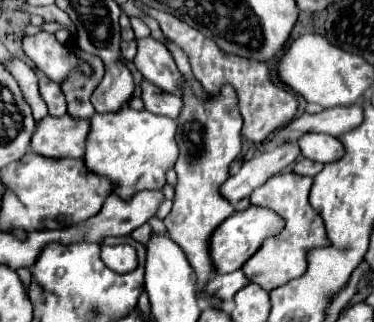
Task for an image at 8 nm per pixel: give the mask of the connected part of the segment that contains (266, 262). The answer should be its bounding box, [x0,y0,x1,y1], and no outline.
[241,172,331,292]

